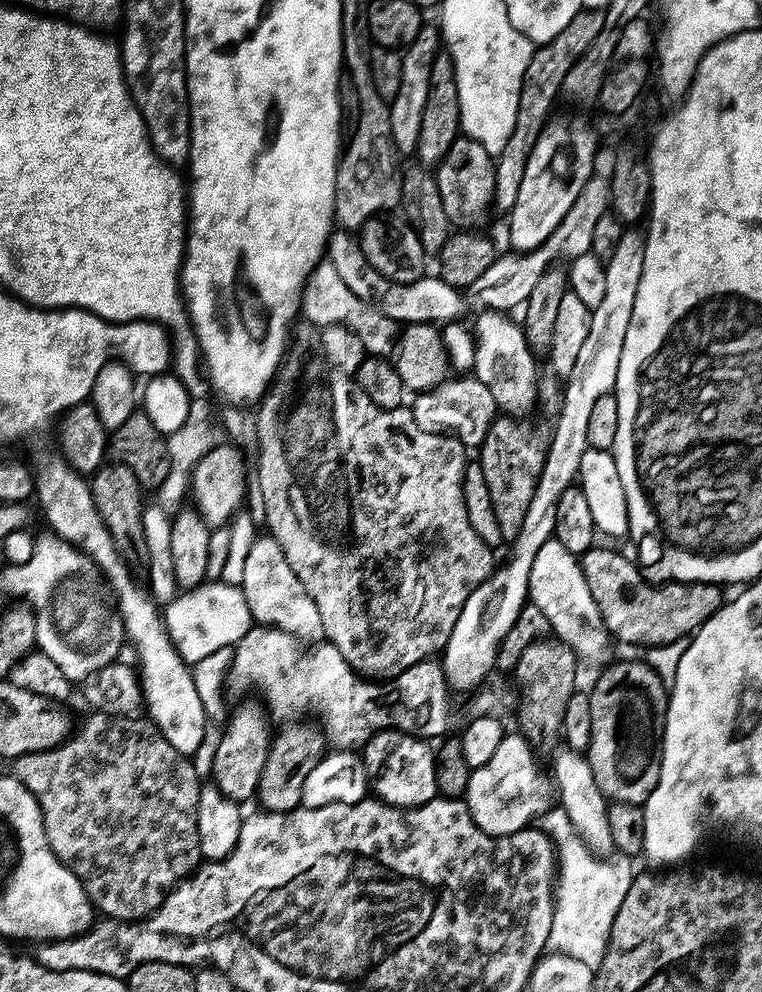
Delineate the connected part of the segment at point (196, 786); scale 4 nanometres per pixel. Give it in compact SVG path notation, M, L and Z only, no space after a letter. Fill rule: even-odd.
M97 711L91 715L81 728L79 725L56 747L15 757L14 775L36 797L42 818L48 824L51 837L48 845L84 883L93 909L104 918L129 922L143 920L151 917L169 892L198 867L196 856L184 860L183 853L188 844L196 844L199 840L198 798L202 779L191 764L193 761L174 750L151 720L136 716L109 716L107 712ZM60 812L70 812L64 826L76 828L74 840L80 844L62 844L62 834L58 830L62 826Z

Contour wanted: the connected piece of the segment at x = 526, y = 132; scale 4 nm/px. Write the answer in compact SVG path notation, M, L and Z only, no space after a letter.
M581 10L580 12L574 14L574 18L570 18L570 24L566 26L564 30L556 38L550 41L548 44L541 44L539 47L535 49L532 53L532 57L530 58L530 66L526 66L526 70L524 71L524 81L522 82L522 94L518 98L518 118L514 122L514 134L510 134L510 142L506 142L506 150L502 150L502 154L500 156L495 157L496 161L496 199L494 201L495 207L498 209L501 208L504 214L507 214L512 211L512 207L514 206L514 201L518 199L518 189L522 186L522 174L526 170L526 162L530 158L530 150L534 150L534 142L538 142L538 138L540 137L540 131L543 130L544 125L549 123L550 116L548 114L551 112L552 107L555 106L556 100L558 101L558 97L560 96L560 87L562 86L562 82L566 78L566 74L570 74L570 66L574 66L574 62L578 62L578 58L582 58L582 54L586 52L590 48L590 42L594 42L594 38L598 38L598 34L602 34L602 26L604 25L604 13L603 12L589 12L587 10Z

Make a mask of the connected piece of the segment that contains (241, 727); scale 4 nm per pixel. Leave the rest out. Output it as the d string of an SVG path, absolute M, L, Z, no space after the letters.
M244 698L236 709L227 713L227 724L217 749L210 753L212 759L211 783L216 785L225 797L235 802L252 800L256 795L258 778L262 774L262 766L266 762L266 754L272 745L274 728L268 725L269 713L259 699Z

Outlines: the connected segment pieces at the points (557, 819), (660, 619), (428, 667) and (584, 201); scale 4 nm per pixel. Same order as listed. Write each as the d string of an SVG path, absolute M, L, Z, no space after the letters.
M553 806L540 817L539 827L552 838L558 857L558 879L554 884L554 918L551 920L548 948L556 949L577 958L592 971L600 968L608 948L609 932L614 926L614 914L626 902L626 894L634 879L633 861L627 856L613 855L613 860L603 860L603 855L589 848L580 832L570 822L566 810Z
M593 546L583 553L580 569L586 578L586 586L590 586L590 594L594 594L594 602L598 602L598 610L604 619L604 625L608 627L609 633L616 636L624 644L644 644L643 646L655 646L658 644L669 644L675 640L684 640L686 634L680 629L678 621L672 617L675 608L681 608L686 615L692 619L691 627L698 629L704 625L706 614L717 612L726 602L725 589L718 584L682 584L669 582L655 585L644 578L643 571L631 559L627 560L620 552L612 548L600 548Z
M253 626L244 637L241 638L234 645L234 651L232 652L232 664L226 671L226 684L227 687L233 688L236 692L244 692L240 694L248 694L251 688L257 688L261 692L259 695L262 697L263 703L266 705L267 711L271 713L273 717L276 716L288 716L284 718L292 718L295 712L300 712L303 708L313 708L322 719L328 723L326 727L326 740L333 749L351 749L360 750L367 744L368 739L371 736L375 736L378 732L387 732L392 729L399 730L401 732L411 732L413 734L419 734L424 738L433 738L432 736L440 736L448 727L452 724L452 708L448 705L448 696L450 696L450 689L448 682L444 676L444 672L441 665L437 663L435 659L429 658L418 662L414 666L410 666L404 672L397 672L387 682L373 682L371 679L365 678L359 675L349 664L346 662L346 658L338 652L338 646L327 642L319 642L313 648L300 648L301 641L297 637L291 636L286 630L281 628L269 628L267 626Z
M593 174L586 182L582 194L570 206L566 218L550 234L550 238L540 248L523 254L511 254L512 256L497 255L496 260L488 270L470 287L470 294L478 303L484 304L488 310L508 310L514 300L524 302L534 289L539 276L547 270L549 264L560 258L571 258L581 256L593 251L594 230L598 226L599 219L610 212L610 201L612 189L609 181L600 177L600 174Z

